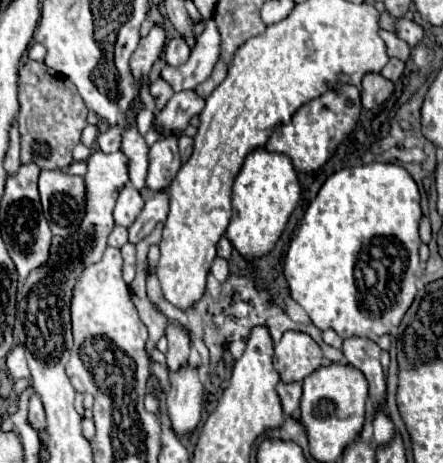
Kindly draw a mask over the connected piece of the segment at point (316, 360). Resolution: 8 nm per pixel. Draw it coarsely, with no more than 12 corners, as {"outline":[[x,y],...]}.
{"outline":[[287,331],[273,367],[283,383],[299,383],[323,363],[319,345]]}

